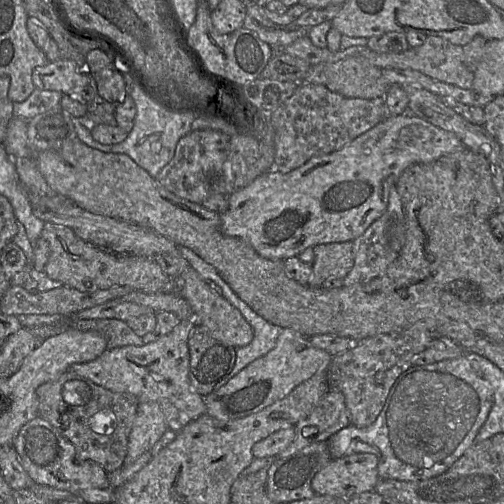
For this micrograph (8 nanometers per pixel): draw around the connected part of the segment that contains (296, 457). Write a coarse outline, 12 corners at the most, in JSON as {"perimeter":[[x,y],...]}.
{"perimeter":[[327,441],[267,468],[276,503],[314,497],[312,480],[332,459]]}

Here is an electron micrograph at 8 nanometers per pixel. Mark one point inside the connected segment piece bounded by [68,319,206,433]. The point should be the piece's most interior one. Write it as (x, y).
(158, 371)

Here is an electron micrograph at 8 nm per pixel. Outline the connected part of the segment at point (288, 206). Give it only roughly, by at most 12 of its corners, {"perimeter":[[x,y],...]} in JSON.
{"perimeter":[[413,114],[227,198],[262,257],[353,241],[404,170],[465,150]]}

